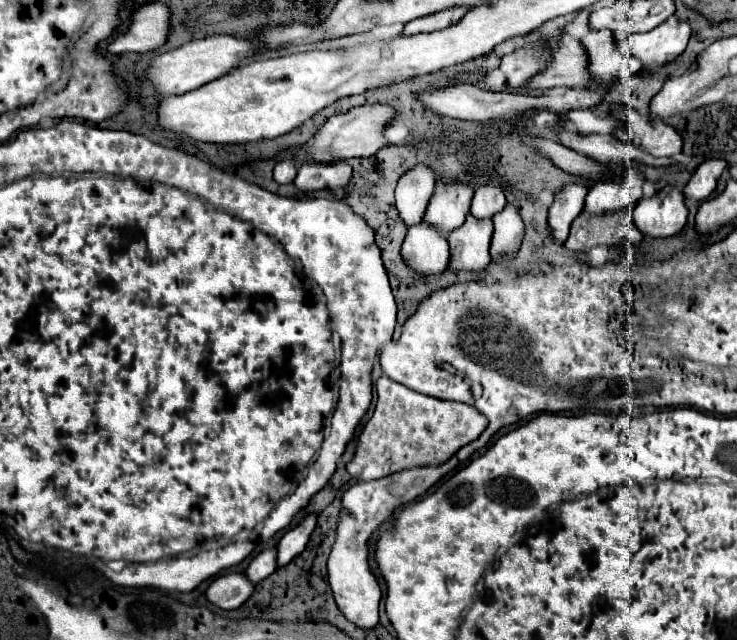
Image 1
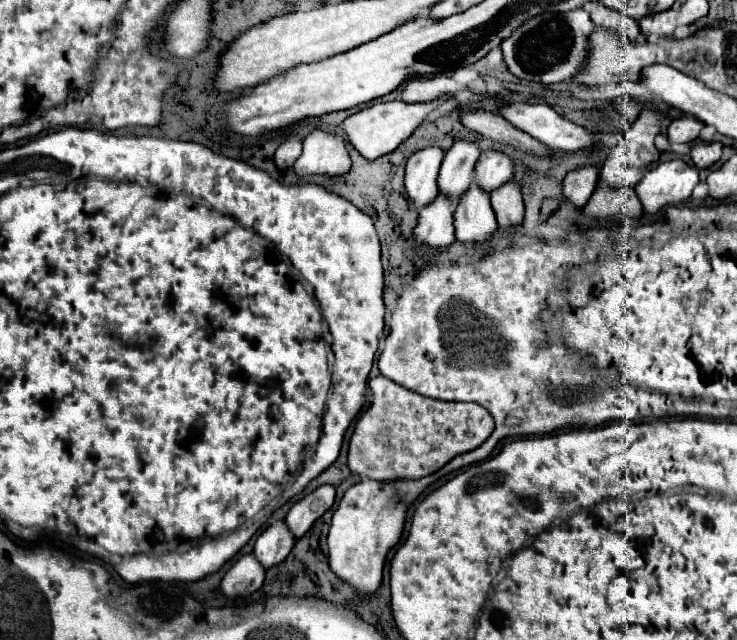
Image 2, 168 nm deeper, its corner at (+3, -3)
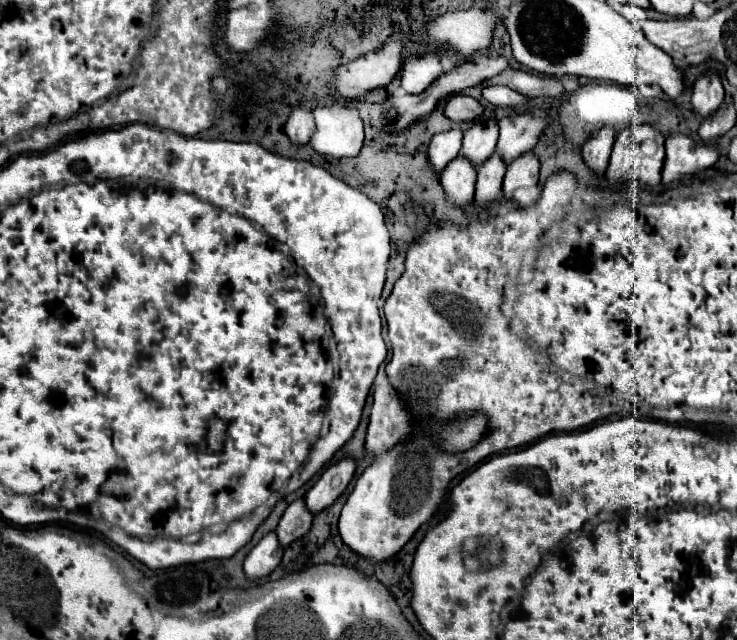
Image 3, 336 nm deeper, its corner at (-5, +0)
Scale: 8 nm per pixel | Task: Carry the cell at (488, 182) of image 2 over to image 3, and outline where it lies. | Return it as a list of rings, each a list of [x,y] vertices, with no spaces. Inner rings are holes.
[[[532,108],[514,116],[506,116],[498,124],[500,140],[496,152],[500,152],[500,156],[508,164],[538,144],[538,138],[548,126],[548,112],[542,108]]]

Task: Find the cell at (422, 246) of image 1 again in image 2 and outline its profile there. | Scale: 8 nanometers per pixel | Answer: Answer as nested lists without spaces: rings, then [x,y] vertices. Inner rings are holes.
[[[438,195],[430,205],[420,209],[418,223],[414,227],[414,239],[420,245],[432,249],[446,249],[454,243],[454,227],[452,227],[454,207],[450,199]]]

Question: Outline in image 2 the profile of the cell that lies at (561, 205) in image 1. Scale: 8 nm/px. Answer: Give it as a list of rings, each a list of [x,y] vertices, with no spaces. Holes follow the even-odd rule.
[[[582,167],[564,177],[562,193],[576,209],[582,209],[588,203],[592,191],[596,191],[596,183],[598,171],[594,167]]]

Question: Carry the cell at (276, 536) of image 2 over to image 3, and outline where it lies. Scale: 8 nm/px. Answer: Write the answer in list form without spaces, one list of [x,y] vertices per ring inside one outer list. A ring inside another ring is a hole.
[[[304,498],[294,500],[294,502],[286,508],[286,512],[284,512],[284,516],[282,516],[282,520],[280,520],[278,528],[276,528],[276,534],[278,534],[280,544],[282,544],[282,546],[288,546],[288,544],[292,544],[294,540],[302,538],[302,536],[310,530],[312,518],[314,518],[314,514],[308,512],[308,508],[306,508],[306,504],[304,504]]]

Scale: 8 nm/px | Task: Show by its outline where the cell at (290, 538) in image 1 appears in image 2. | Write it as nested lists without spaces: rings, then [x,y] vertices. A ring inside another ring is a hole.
[[[322,485],[314,493],[306,495],[302,501],[292,505],[292,509],[286,515],[286,525],[292,531],[294,539],[300,539],[316,519],[320,519],[334,503],[336,489],[332,485]]]

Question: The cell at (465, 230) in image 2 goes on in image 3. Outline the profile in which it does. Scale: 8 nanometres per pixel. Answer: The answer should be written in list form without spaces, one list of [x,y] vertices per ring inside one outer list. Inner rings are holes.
[[[494,152],[480,168],[476,180],[476,204],[484,206],[502,194],[502,178],[506,174],[506,164],[498,152]]]

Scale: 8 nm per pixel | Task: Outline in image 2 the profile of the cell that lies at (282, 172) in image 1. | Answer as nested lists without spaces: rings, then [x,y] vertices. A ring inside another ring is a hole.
[[[288,139],[286,143],[282,143],[276,153],[274,153],[274,163],[278,165],[278,169],[286,171],[294,165],[294,161],[300,157],[302,153],[302,143],[298,139]]]

